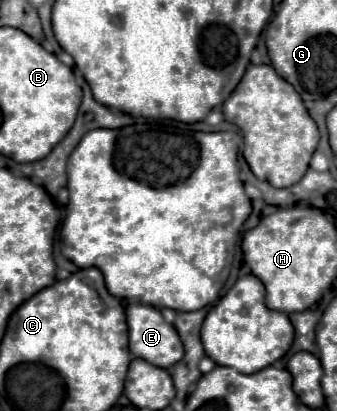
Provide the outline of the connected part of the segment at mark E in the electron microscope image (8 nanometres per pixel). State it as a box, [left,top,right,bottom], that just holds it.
[127,303,183,369]

